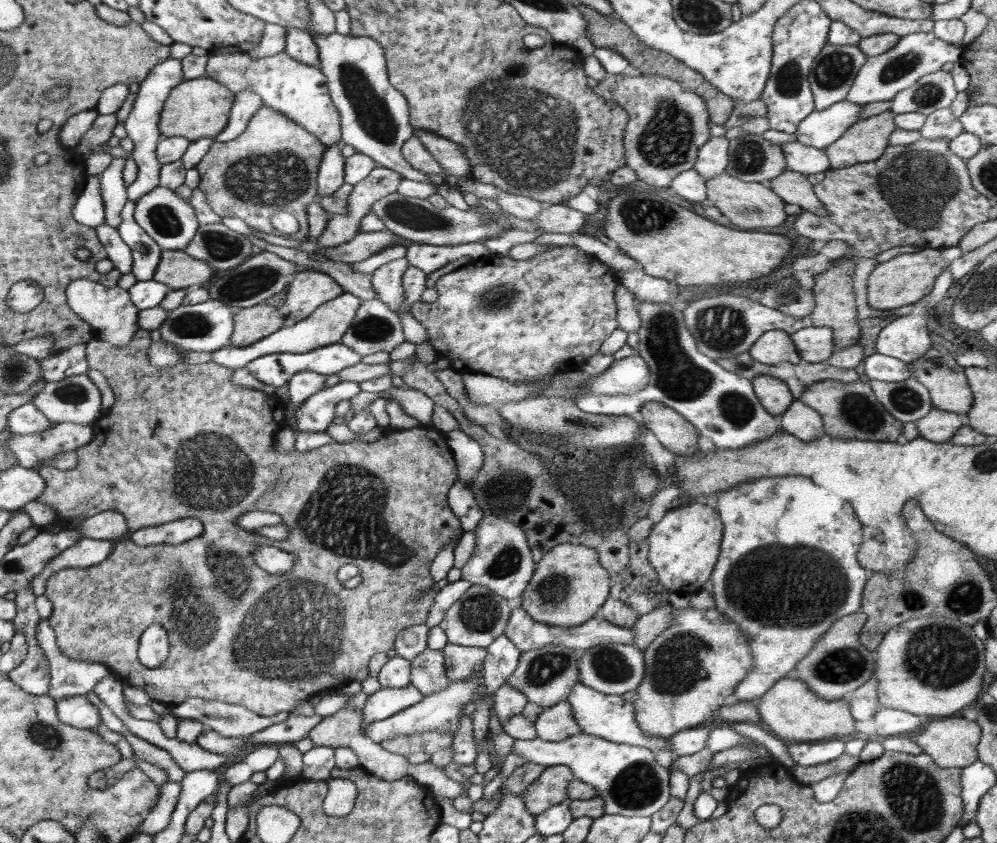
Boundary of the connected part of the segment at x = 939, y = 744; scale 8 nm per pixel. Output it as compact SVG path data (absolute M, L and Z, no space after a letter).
M963 716L936 718L930 724L923 726L916 738L912 737L915 744L923 748L923 753L928 754L932 761L941 768L961 770L978 761L977 747L981 739L981 728L976 721L967 720Z

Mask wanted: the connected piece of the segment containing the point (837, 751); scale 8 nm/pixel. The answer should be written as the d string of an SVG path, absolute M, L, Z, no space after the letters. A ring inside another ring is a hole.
M844 740L788 744L790 756L800 766L827 764L846 753Z

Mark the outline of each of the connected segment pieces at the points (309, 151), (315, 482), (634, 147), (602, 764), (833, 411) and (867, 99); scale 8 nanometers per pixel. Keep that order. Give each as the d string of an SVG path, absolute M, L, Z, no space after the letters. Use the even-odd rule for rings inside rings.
M263 104L250 118L246 129L240 136L226 142L212 142L206 156L203 156L195 166L200 175L198 188L204 192L208 206L218 216L241 218L254 231L278 235L280 233L272 226L270 216L278 211L292 213L298 219L299 230L291 237L304 240L309 236L307 208L317 198L318 168L326 148L327 145L318 140L316 135L304 129L300 123L294 122L280 111Z
M140 329L130 340L128 345L114 346L110 342L93 337L86 345L86 358L88 368L99 370L109 378L108 386L114 393L116 402L112 408L102 412L98 422L93 427L92 441L78 447L76 468L72 470L58 470L54 468L40 468L38 474L46 482L46 489L42 491L36 502L50 506L56 512L56 525L60 525L70 518L85 518L93 514L100 514L104 510L114 510L124 516L128 526L126 537L114 537L111 540L112 548L104 561L88 568L65 568L54 572L46 581L44 596L52 602L53 610L50 614L49 625L55 632L58 648L64 656L72 660L84 660L86 662L98 662L108 667L111 673L119 676L123 683L138 687L148 693L155 701L167 705L175 705L184 702L187 698L198 697L201 699L218 699L226 703L244 705L260 716L281 718L294 709L300 701L310 699L316 692L327 689L342 689L350 682L362 682L369 675L369 662L374 654L386 653L395 647L396 635L406 627L414 624L425 623L428 619L430 607L434 604L436 592L432 592L434 580L430 577L430 564L436 556L450 542L459 542L463 528L458 517L450 509L448 504L448 490L452 488L457 478L457 470L452 449L446 441L443 431L434 428L432 424L418 426L411 429L391 429L380 440L368 444L368 442L347 442L338 444L332 441L320 449L310 452L298 452L293 450L288 454L280 454L274 448L275 436L286 426L286 408L280 402L277 394L270 395L260 390L250 390L233 384L232 373L234 370L218 366L212 361L205 363L183 363L170 366L166 370L158 370L150 364L148 349L152 340L148 330ZM252 511L273 512L282 516L284 526L288 528L286 540L269 539L254 529L242 529L238 525L238 518ZM181 518L198 518L203 524L204 530L199 536L186 541L181 545L149 545L140 546L130 535L136 530L149 526L158 526L166 522L174 522ZM266 543L281 548L288 555L296 559L294 567L282 575L268 574L262 570L252 557L256 545ZM352 563L358 566L362 578L356 588L344 588L336 578L336 573L342 564ZM427 592L427 596L414 600L414 593ZM152 624L159 624L168 630L170 639L170 654L162 666L156 670L145 670L138 660L137 652L140 635Z
M610 74L593 88L610 102L617 102L629 114L623 132L628 165L648 186L668 186L685 170L694 168L698 149L711 137L710 113L700 95L684 89L678 81L660 75Z
M581 732L563 742L546 742L538 737L514 739L511 753L526 763L537 763L545 767L568 766L574 779L591 785L598 792L598 797L604 801L604 814L652 817L670 800L671 770L658 764L656 753L649 748L615 744Z
M820 381L804 389L799 402L821 416L826 435L835 439L896 442L902 434L903 422L889 414L876 399L868 383Z
M933 31L906 34L899 38L894 48L890 48L884 54L867 58L866 63L857 72L845 100L858 106L892 100L896 93L914 85L920 77L941 70L947 63L960 62L962 50L963 47L942 41Z

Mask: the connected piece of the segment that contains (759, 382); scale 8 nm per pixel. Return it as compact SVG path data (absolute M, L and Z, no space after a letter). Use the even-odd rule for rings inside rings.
M760 374L751 381L757 400L769 414L782 415L795 401L788 385L776 377Z

